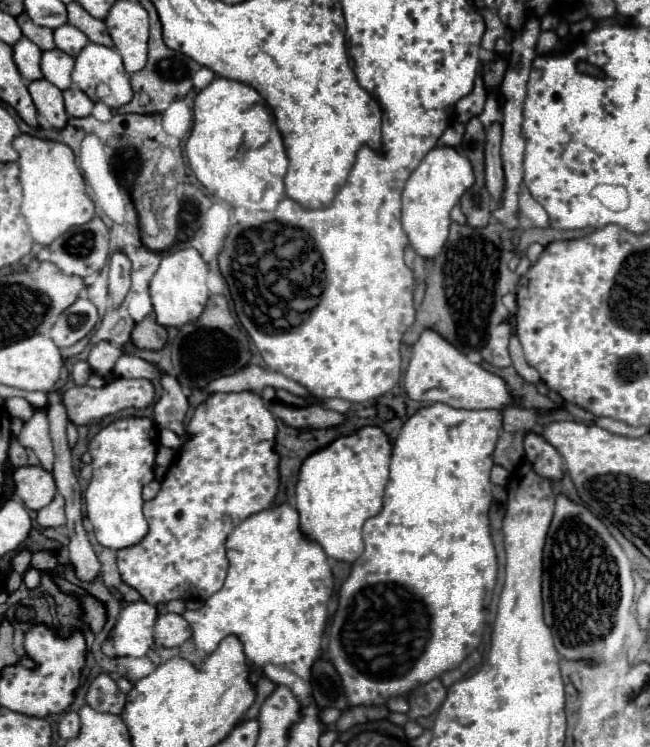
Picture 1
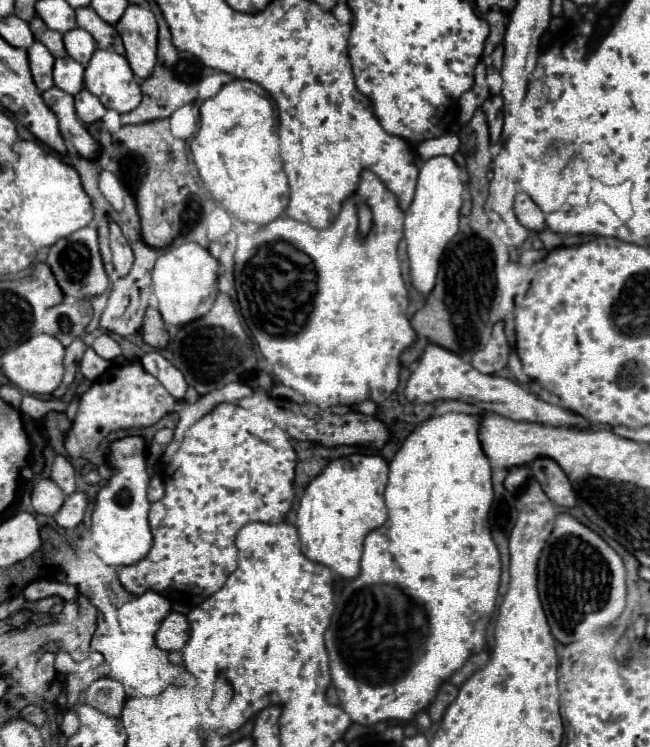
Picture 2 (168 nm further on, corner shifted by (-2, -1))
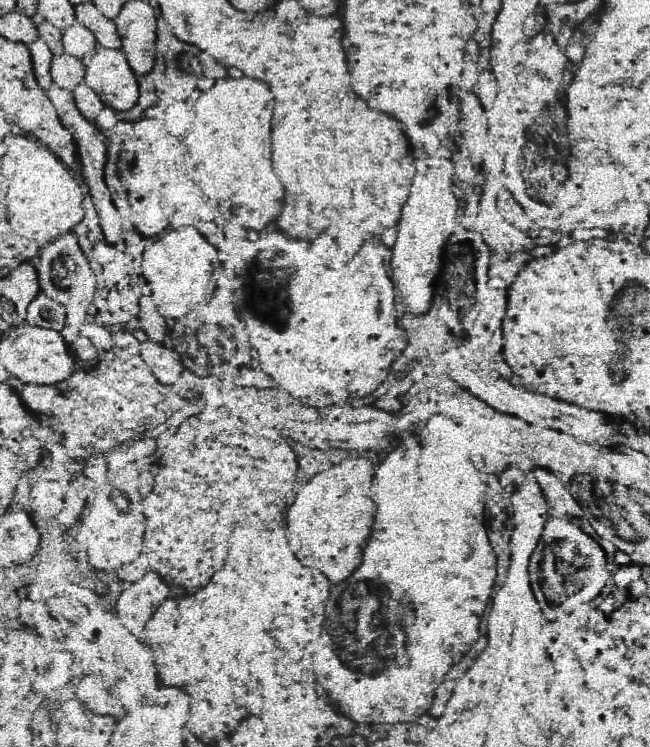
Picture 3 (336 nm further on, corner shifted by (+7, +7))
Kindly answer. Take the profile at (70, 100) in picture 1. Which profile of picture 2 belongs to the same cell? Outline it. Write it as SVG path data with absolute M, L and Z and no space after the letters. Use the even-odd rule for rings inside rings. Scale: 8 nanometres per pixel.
M82 89L78 95L74 95L74 103L76 103L78 119L84 121L86 125L90 125L94 121L100 121L102 115L106 113L106 107L88 89Z

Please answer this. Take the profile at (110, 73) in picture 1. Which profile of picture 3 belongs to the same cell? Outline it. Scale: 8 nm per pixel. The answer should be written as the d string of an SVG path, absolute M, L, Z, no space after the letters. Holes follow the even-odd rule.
M95 45L83 59L83 83L115 111L127 111L137 103L133 73L117 49Z

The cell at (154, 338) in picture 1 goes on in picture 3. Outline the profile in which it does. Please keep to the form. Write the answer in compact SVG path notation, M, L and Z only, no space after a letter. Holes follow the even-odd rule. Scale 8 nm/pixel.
M149 297L141 299L139 317L141 317L141 329L147 335L147 339L153 343L161 343L165 337L165 319L155 311Z

